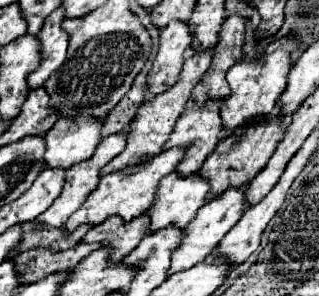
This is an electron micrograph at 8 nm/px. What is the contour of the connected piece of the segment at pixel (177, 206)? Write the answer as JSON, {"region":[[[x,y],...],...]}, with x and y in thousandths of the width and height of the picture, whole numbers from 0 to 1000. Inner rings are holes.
{"region":[[[555,581],[517,595],[492,635],[486,682],[455,709],[467,730],[467,791],[517,770],[580,770],[618,709],[649,682],[655,615],[624,588],[567,601]]]}

